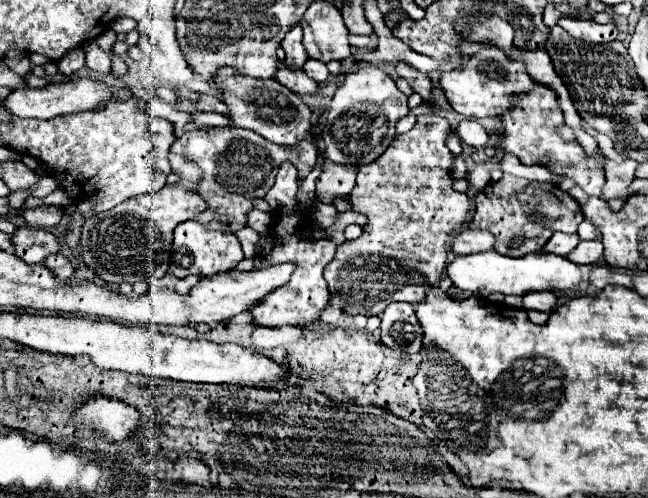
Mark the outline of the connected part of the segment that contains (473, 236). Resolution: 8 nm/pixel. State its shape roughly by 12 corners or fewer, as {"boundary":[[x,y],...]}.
{"boundary":[[464,229],[452,241],[456,255],[494,251],[490,231]]}

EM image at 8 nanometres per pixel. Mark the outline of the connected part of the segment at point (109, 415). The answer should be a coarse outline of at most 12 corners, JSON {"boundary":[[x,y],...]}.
{"boundary":[[108,397],[88,399],[78,427],[120,441],[132,435],[140,413]]}

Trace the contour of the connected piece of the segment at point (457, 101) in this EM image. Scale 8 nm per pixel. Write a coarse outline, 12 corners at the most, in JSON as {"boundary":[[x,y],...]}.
{"boundary":[[482,49],[440,77],[454,111],[500,115],[532,89],[524,63]]}

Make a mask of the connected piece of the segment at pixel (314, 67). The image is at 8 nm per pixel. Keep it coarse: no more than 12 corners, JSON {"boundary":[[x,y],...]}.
{"boundary":[[308,59],[304,65],[308,77],[326,83],[330,75],[326,63]]}

